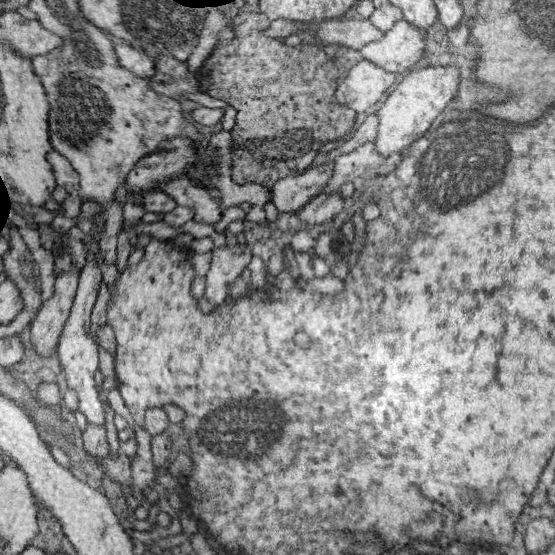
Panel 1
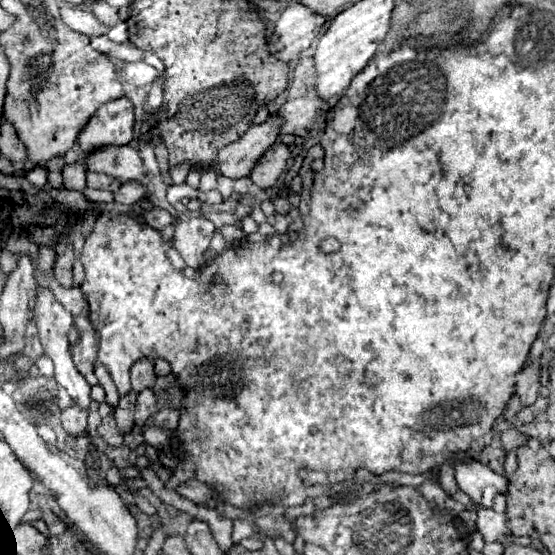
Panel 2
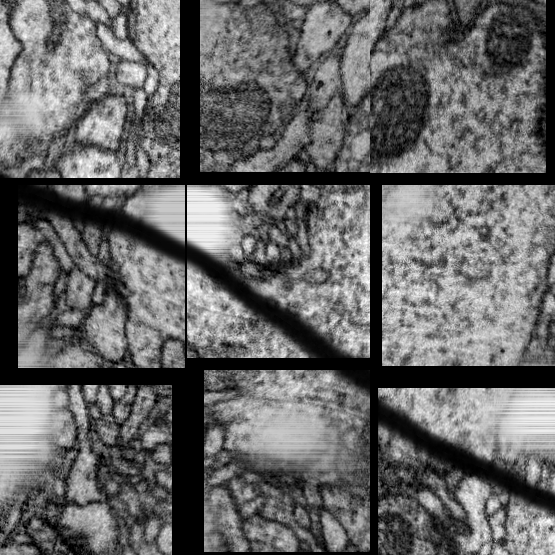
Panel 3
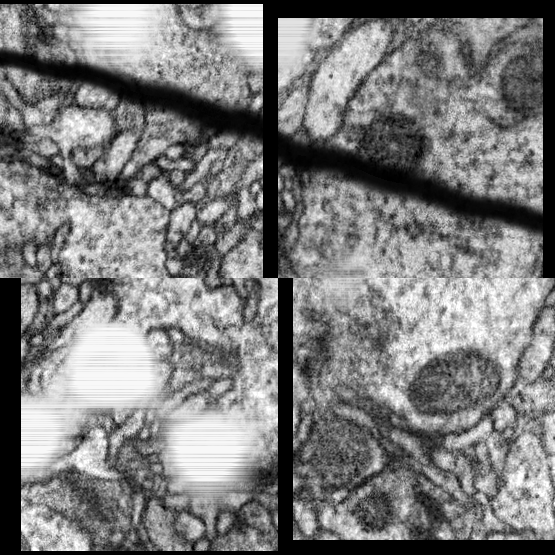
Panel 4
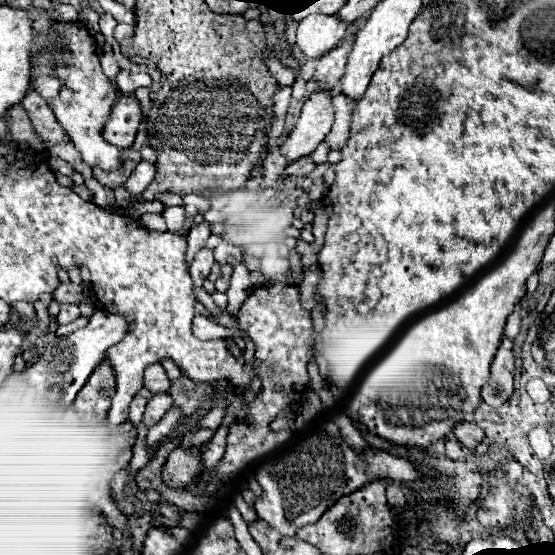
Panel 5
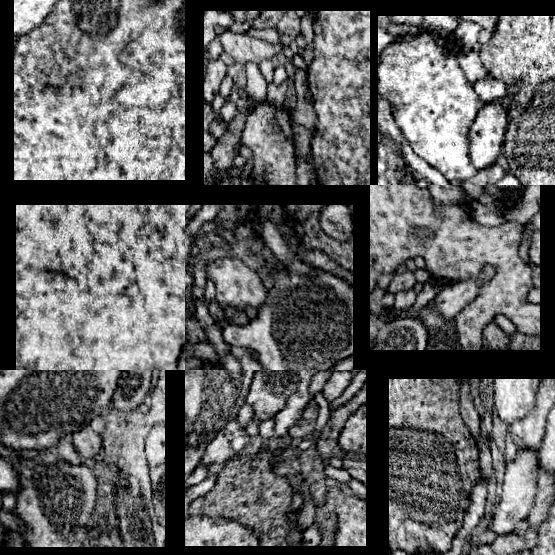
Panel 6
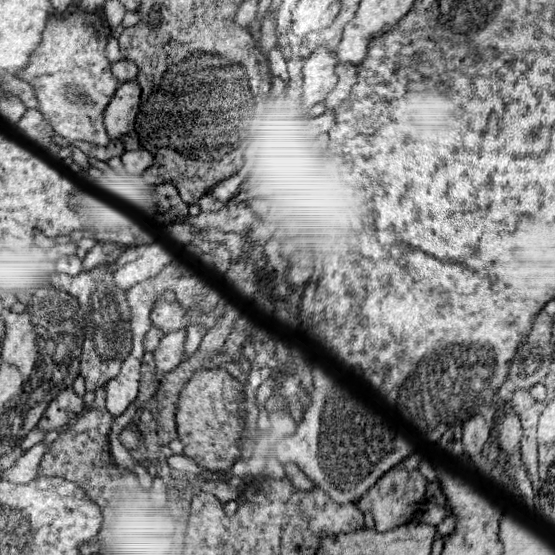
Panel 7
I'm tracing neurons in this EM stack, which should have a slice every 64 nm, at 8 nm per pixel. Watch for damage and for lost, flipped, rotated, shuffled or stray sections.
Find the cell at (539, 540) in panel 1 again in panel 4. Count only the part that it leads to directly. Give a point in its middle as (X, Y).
(503, 416)

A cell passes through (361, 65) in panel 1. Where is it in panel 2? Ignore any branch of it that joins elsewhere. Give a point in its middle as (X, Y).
(295, 30)

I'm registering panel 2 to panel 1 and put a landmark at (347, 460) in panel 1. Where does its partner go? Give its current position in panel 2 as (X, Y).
(320, 402)

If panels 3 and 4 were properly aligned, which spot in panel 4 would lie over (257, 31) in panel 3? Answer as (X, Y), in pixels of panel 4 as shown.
(221, 58)

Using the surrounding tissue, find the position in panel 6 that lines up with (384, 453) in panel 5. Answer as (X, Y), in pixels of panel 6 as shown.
(3, 463)

